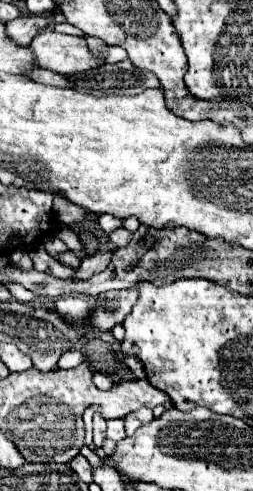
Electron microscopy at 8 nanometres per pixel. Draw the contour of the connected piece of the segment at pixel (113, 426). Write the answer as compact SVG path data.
M110 419L108 421L108 429L106 429L106 439L120 441L124 437L126 437L126 433L124 433L124 421L122 419Z

